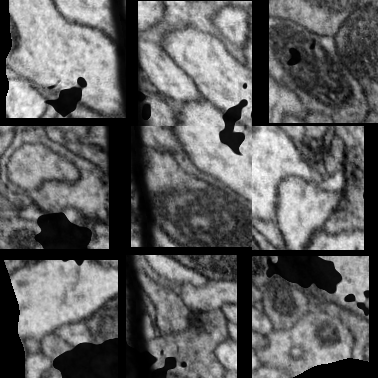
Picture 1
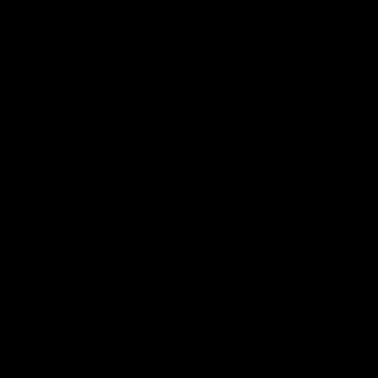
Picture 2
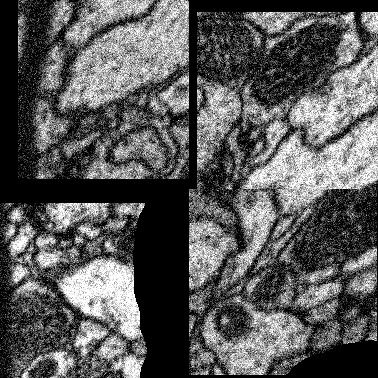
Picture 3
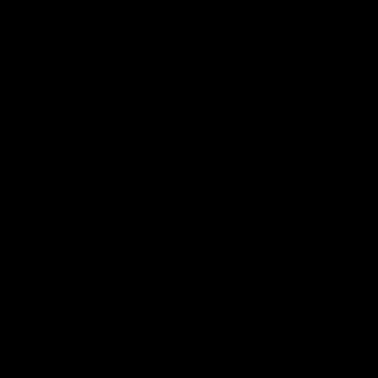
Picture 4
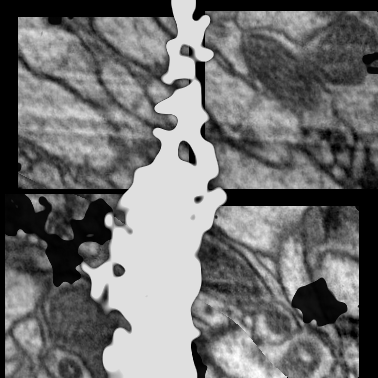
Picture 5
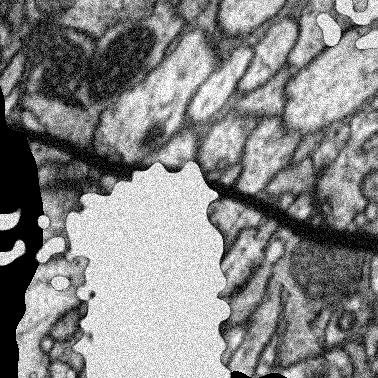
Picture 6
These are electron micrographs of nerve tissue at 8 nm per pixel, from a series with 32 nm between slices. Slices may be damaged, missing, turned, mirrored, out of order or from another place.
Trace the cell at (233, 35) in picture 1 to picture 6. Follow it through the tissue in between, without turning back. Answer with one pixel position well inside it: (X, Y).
(196, 0)

